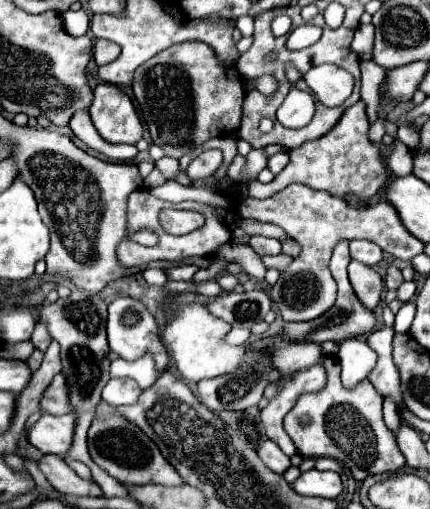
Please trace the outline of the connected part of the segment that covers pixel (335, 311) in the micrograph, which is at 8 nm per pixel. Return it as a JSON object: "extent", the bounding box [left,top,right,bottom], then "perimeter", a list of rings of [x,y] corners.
{"extent":[283,241,377,343],"perimeter":[[[341,241],[335,251],[333,251],[333,257],[329,261],[329,269],[333,273],[333,279],[337,281],[337,287],[339,287],[339,293],[337,293],[337,301],[335,305],[323,313],[321,317],[313,319],[311,323],[285,323],[283,327],[283,335],[291,337],[291,339],[301,339],[301,341],[315,341],[315,343],[323,343],[323,341],[345,341],[345,339],[351,339],[351,337],[357,337],[357,335],[367,335],[373,331],[373,327],[377,325],[377,319],[375,319],[375,313],[369,311],[355,295],[351,283],[349,283],[349,277],[347,277],[347,265],[349,265],[351,257],[349,257],[349,243],[347,241]]]}

